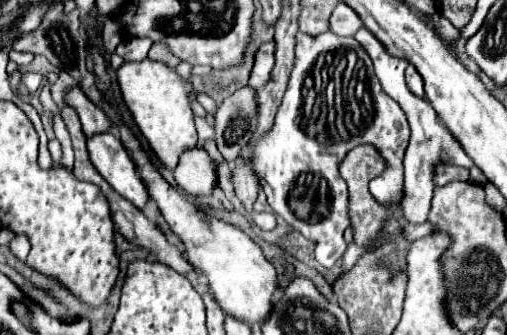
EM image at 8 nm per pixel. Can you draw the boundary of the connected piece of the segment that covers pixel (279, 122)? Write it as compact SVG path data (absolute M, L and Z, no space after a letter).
M298 32L294 70L290 74L290 82L276 112L274 124L268 132L264 132L258 140L242 150L242 158L250 162L260 186L268 196L268 204L272 206L272 210L280 214L304 238L314 242L316 260L324 268L332 268L346 252L348 244L344 240L344 230L350 226L348 190L344 178L338 172L340 162L352 148L360 144L372 144L386 162L384 172L372 180L372 196L384 208L396 206L400 204L404 192L402 158L408 148L408 136L410 128L402 108L382 92L370 56L354 38L334 36L332 32L324 32L320 36L308 36L304 32Z

